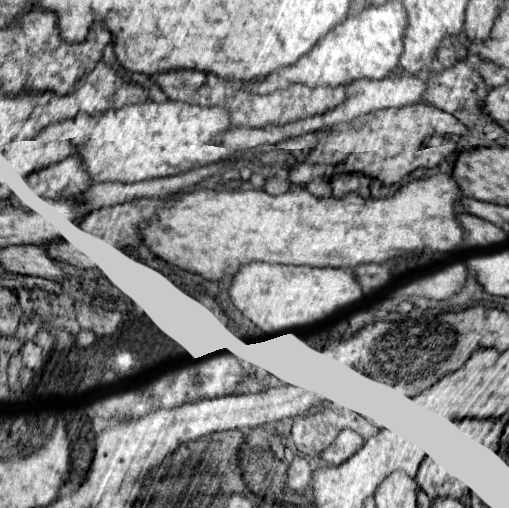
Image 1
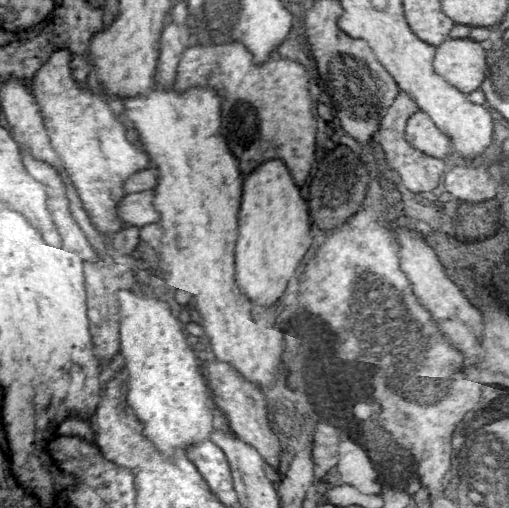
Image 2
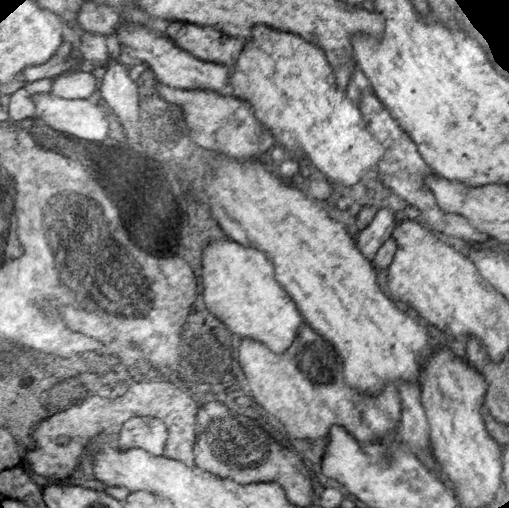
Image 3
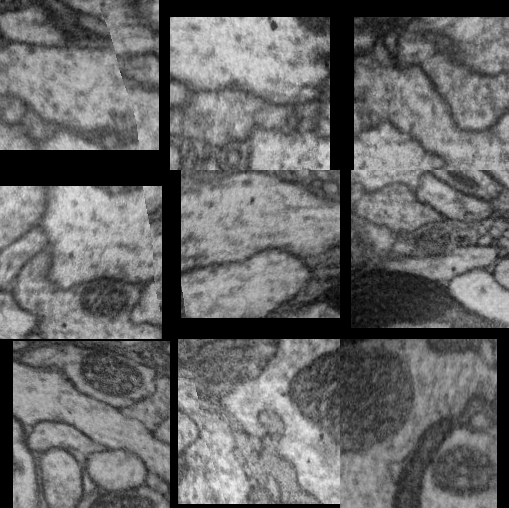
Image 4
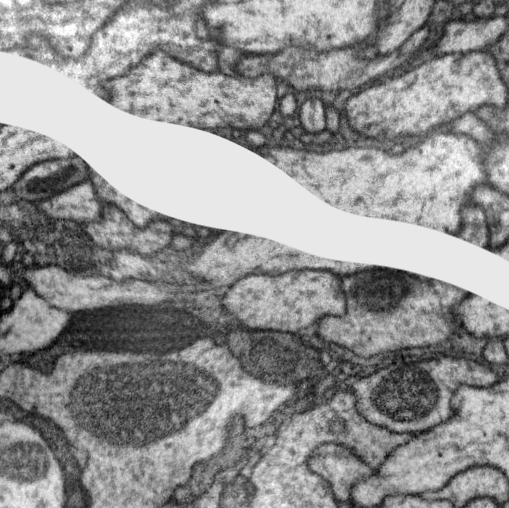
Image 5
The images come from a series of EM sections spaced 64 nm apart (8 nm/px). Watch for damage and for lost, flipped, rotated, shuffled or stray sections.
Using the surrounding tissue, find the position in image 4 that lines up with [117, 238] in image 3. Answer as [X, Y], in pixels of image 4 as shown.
[351, 361]

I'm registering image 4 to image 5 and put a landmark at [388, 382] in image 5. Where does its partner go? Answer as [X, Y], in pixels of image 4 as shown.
[116, 364]

